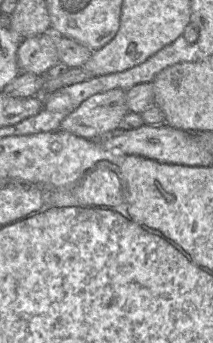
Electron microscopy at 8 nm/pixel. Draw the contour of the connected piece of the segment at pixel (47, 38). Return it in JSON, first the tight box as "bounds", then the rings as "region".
{"bounds":[17,32,59,75],"region":[[[54,32],[21,40],[17,50],[17,63],[21,72],[44,75],[59,62]]]}

